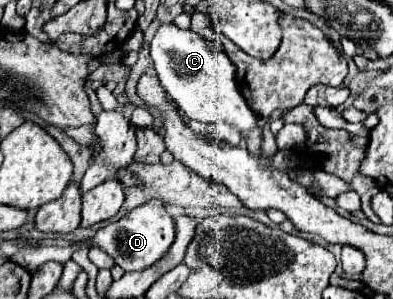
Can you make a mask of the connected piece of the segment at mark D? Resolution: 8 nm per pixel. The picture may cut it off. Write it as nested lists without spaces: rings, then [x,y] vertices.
[[[153,199],[153,201],[133,209],[123,219],[109,223],[105,229],[97,231],[93,241],[103,251],[107,251],[121,269],[143,271],[143,269],[155,265],[169,251],[169,247],[175,241],[175,223],[173,223],[171,215],[165,211],[163,203],[159,199]]]

